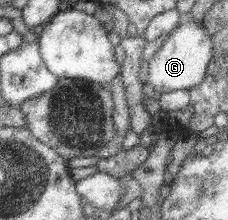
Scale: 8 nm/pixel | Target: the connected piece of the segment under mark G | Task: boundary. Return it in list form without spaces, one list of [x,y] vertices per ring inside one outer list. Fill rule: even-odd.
[[[189,19],[174,31],[171,31],[156,53],[148,61],[148,78],[150,85],[159,94],[177,89],[188,89],[204,80],[208,60],[212,57],[212,39],[200,21]]]

